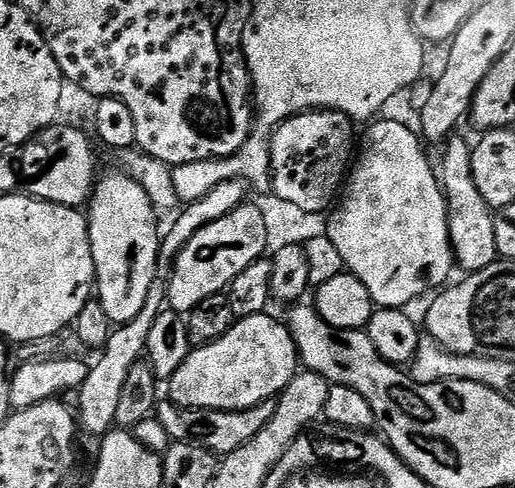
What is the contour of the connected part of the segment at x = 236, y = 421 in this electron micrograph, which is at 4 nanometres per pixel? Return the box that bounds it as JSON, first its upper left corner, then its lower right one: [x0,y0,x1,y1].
[156,400,276,456]

